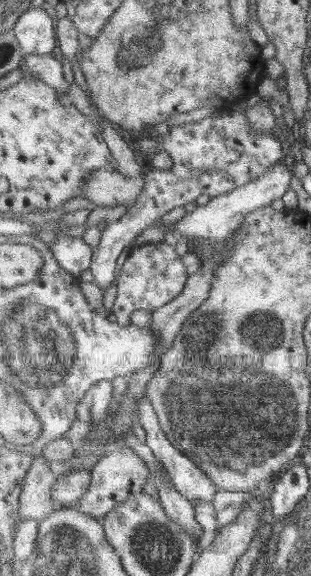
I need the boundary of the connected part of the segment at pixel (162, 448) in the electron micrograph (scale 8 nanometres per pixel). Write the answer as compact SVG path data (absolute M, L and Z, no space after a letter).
M143 396L137 404L137 415L139 415L139 422L146 432L146 444L153 450L154 456L163 464L167 470L174 488L184 496L185 499L190 500L195 507L197 502L213 502L215 494L217 494L217 486L213 480L209 480L209 476L197 466L196 462L191 457L187 457L181 452L173 442L169 440L169 434L162 428L160 418L148 396Z

